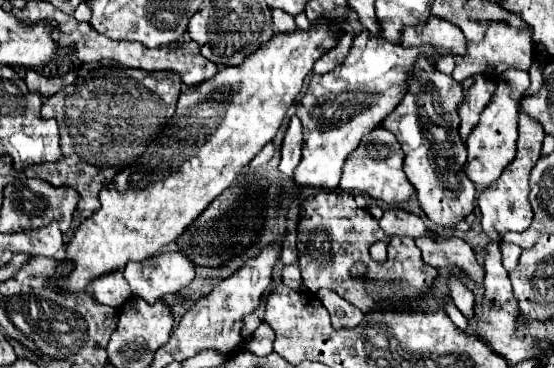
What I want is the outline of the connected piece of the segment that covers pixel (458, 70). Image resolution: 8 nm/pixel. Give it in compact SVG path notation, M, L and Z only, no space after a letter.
M491 24L491 28L487 28L487 36L483 38L483 44L469 42L467 56L455 58L455 62L457 62L457 66L453 70L453 76L465 76L465 78L469 78L471 74L483 74L483 72L499 78L509 68L529 70L533 64L531 28L527 28L525 32L519 32L519 28L507 28L507 24Z

